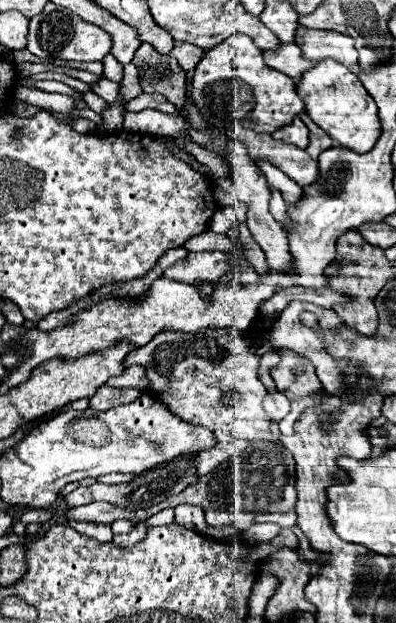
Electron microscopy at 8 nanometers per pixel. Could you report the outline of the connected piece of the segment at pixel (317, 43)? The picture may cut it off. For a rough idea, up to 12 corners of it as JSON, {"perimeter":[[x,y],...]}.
{"perimeter":[[297,29],[305,59],[335,59],[359,73],[355,41],[335,31]]}

